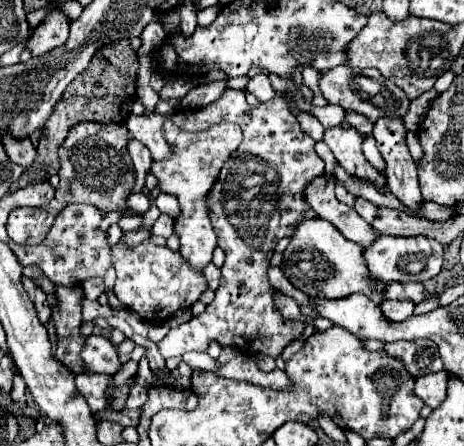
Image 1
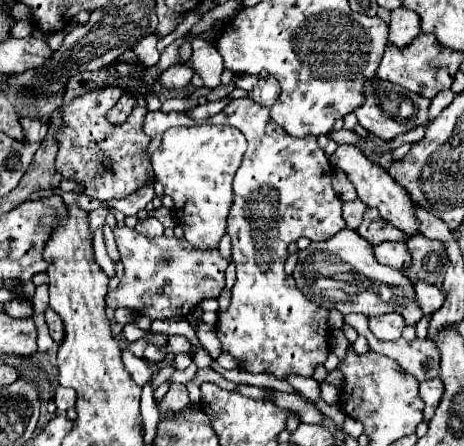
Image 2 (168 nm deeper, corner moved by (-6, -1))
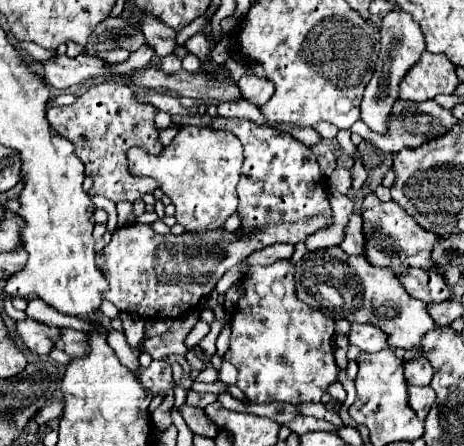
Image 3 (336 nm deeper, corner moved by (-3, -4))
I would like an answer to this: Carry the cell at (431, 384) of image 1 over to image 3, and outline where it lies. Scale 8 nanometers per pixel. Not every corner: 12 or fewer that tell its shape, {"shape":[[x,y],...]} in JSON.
{"shape":[[408,386],[408,404],[426,420],[434,392],[430,386]]}

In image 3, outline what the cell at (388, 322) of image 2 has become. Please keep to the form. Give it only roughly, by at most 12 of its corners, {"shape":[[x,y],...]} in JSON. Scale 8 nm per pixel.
{"shape":[[352,324],[348,342],[362,352],[388,348],[376,326]]}

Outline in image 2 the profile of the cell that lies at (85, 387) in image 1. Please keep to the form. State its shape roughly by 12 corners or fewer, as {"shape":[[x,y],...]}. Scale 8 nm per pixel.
{"shape":[[57,387],[55,405],[59,413],[75,407],[77,391]]}

